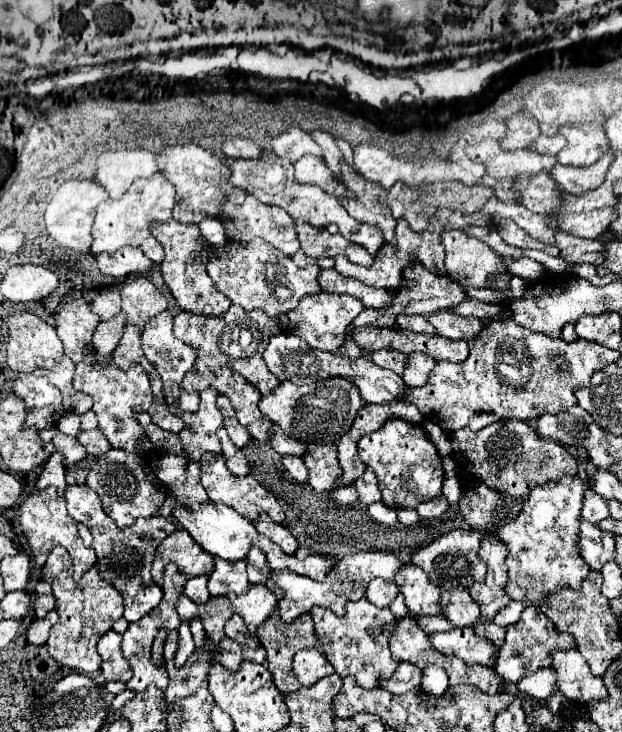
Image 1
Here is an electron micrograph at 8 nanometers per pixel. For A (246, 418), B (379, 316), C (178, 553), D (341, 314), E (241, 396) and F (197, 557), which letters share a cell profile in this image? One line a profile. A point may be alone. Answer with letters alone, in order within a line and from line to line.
A E
B
C F
D

